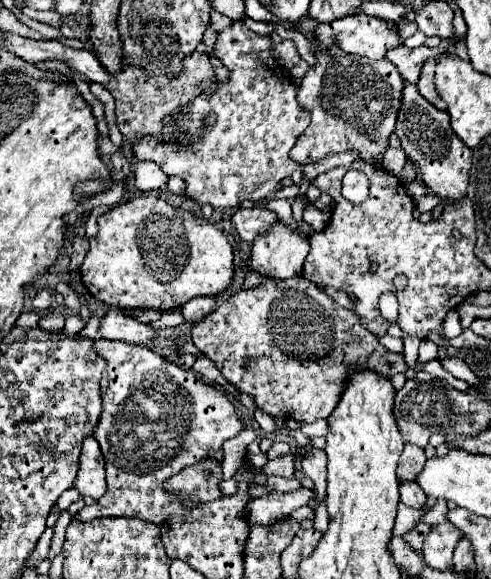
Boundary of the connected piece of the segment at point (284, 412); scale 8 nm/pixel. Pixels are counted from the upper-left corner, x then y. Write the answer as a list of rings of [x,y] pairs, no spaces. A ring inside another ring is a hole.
[[[267,280],[253,290],[239,290],[209,312],[201,322],[193,324],[193,344],[215,362],[219,372],[239,390],[251,394],[257,408],[273,418],[315,422],[327,418],[339,404],[339,396],[355,370],[373,370],[383,378],[391,378],[407,370],[401,352],[389,352],[379,344],[377,336],[367,332],[355,320],[355,314],[333,302],[311,280]]]

